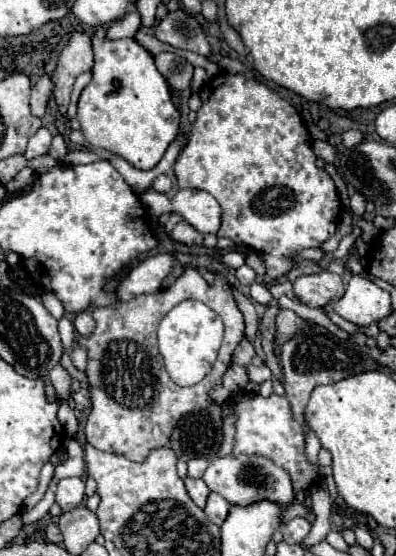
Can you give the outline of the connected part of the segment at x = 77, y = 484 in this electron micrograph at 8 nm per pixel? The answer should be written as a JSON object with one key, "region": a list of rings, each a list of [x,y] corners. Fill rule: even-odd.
{"region":[[[62,478],[56,486],[56,504],[62,512],[68,512],[84,502],[84,480],[82,478]]]}

